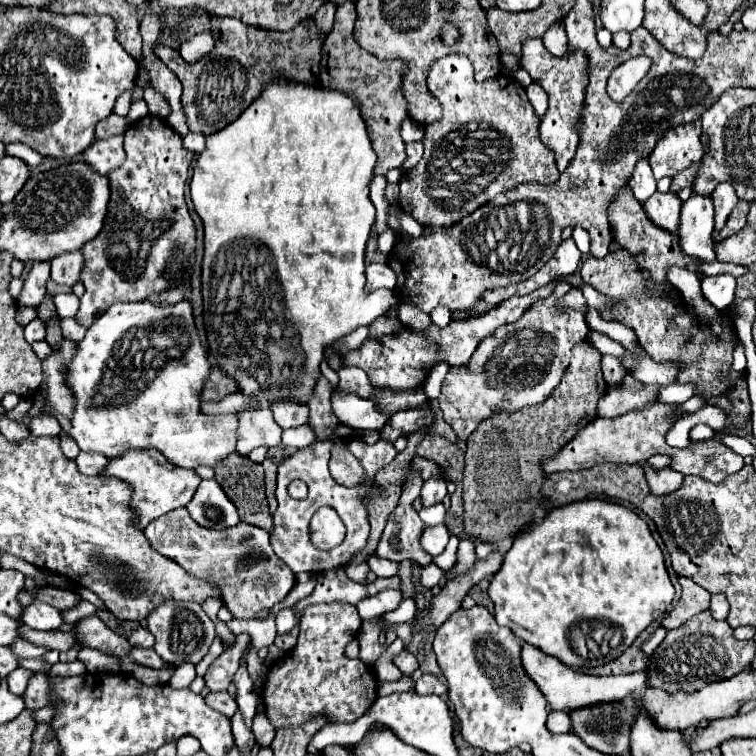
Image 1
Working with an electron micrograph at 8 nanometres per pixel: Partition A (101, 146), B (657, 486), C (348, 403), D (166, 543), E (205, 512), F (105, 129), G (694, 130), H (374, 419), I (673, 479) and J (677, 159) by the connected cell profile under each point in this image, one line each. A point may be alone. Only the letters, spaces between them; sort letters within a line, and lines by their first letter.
A
B I
C H
D
E
F
G J

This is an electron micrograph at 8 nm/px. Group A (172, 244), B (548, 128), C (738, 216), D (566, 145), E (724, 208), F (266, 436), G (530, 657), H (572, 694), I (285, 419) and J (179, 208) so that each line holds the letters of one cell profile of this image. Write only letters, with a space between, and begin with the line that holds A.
A J
B D
C
E
F
G H
I

